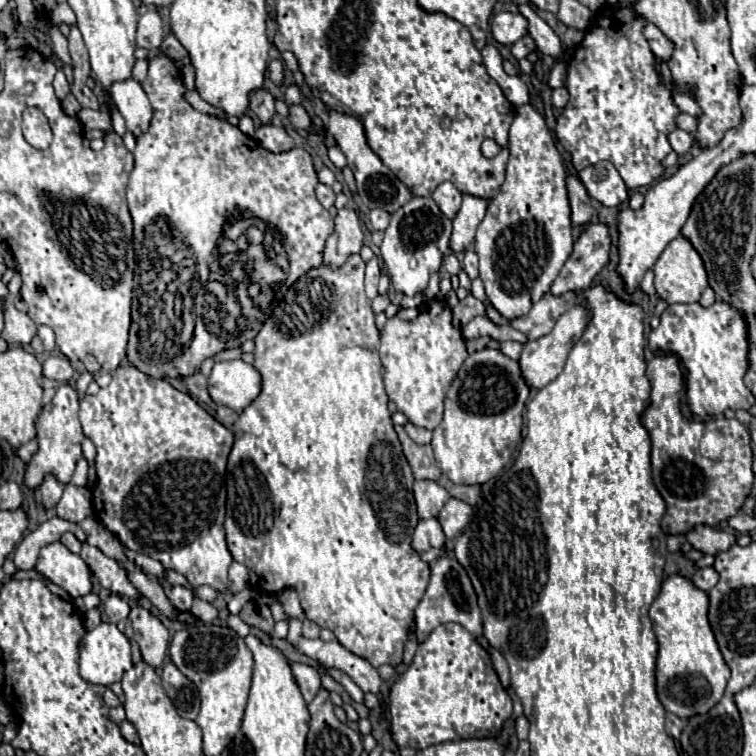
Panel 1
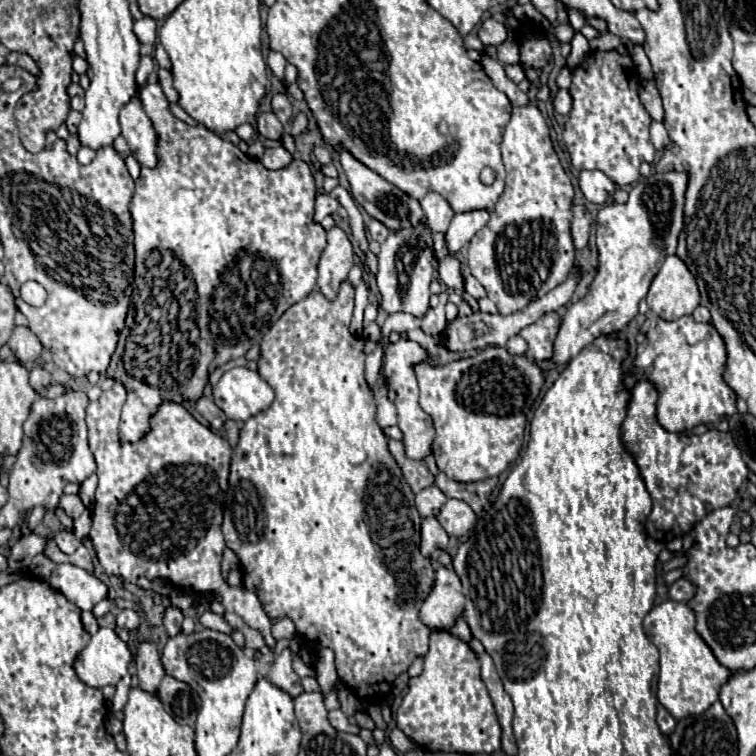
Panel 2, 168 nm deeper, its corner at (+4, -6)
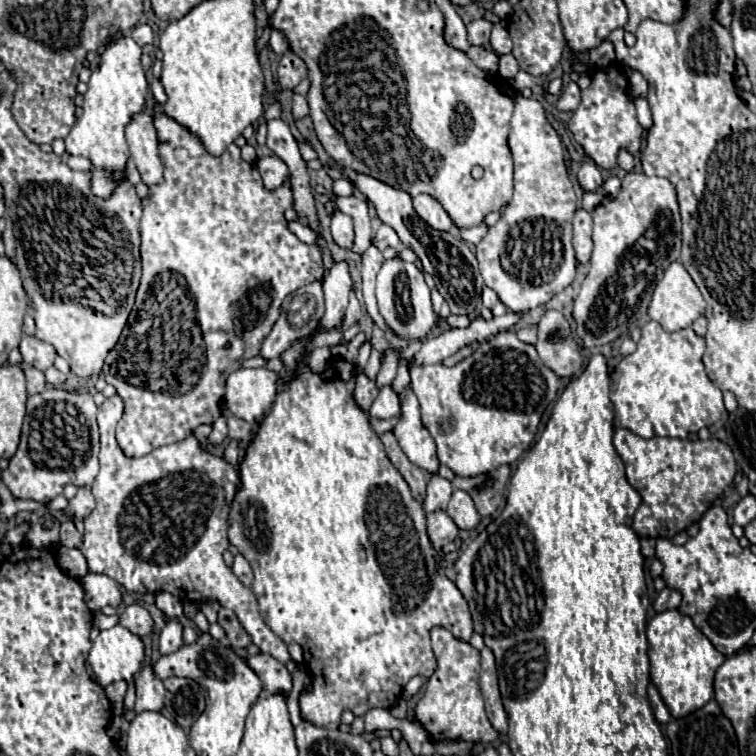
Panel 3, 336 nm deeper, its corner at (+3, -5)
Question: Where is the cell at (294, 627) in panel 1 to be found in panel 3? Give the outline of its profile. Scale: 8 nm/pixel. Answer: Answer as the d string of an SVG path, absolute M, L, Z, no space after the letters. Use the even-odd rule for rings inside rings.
M266 653L250 655L250 657L246 657L246 663L264 683L264 691L276 693L280 689L282 691L292 689L292 677L290 677L286 665L278 663L272 655L266 655Z

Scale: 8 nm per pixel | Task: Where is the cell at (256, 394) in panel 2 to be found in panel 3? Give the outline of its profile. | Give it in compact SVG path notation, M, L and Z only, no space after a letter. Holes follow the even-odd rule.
M236 369L226 379L228 409L248 421L258 421L274 403L278 375L270 369Z

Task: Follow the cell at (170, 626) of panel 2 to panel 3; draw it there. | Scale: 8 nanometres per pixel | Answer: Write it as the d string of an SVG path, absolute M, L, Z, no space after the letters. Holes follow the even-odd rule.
M172 619L166 623L166 627L160 633L160 655L170 655L182 647L182 625Z

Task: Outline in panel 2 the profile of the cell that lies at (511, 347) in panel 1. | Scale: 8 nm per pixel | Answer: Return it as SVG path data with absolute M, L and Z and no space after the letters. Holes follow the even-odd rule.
M513 336L513 338L507 342L505 350L507 350L509 354L513 354L513 356L523 356L525 350L527 350L527 344L525 344L525 340L523 340L521 336Z

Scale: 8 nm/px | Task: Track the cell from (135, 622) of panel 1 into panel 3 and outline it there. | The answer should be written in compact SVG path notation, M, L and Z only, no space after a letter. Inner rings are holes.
M146 665L138 677L136 677L136 713L142 711L160 711L164 707L164 695L166 687L160 679L154 677L154 671L150 665Z

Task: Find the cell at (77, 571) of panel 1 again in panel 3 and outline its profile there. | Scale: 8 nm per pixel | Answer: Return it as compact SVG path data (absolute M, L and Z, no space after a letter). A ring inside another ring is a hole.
M88 573L82 579L82 587L86 591L84 599L86 599L86 605L90 607L90 611L100 611L106 605L118 607L122 603L120 585L114 579L110 579L108 575Z

